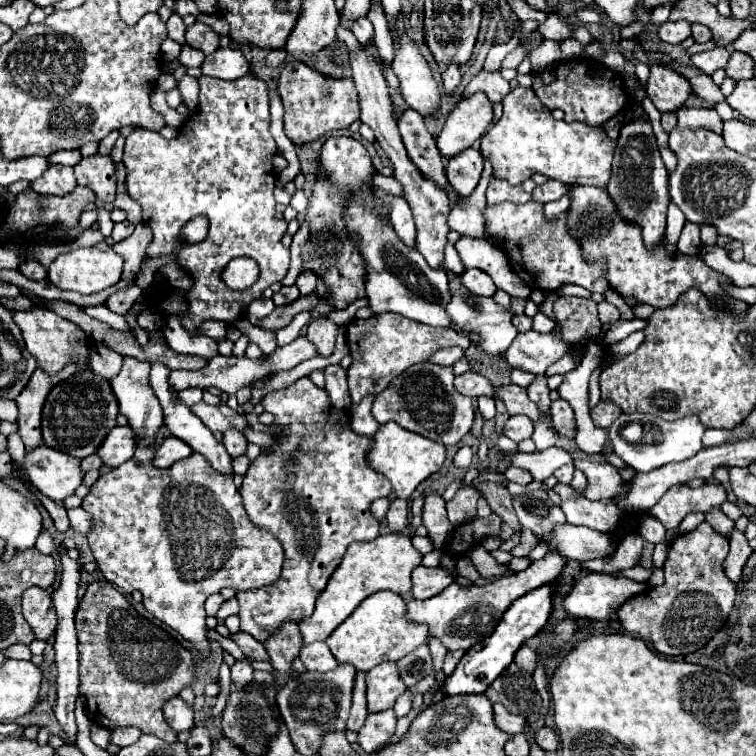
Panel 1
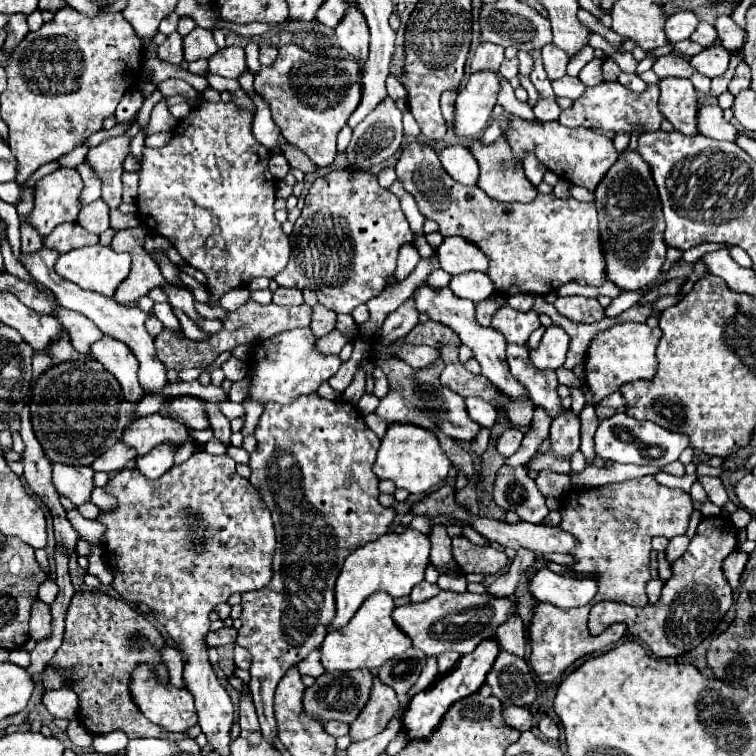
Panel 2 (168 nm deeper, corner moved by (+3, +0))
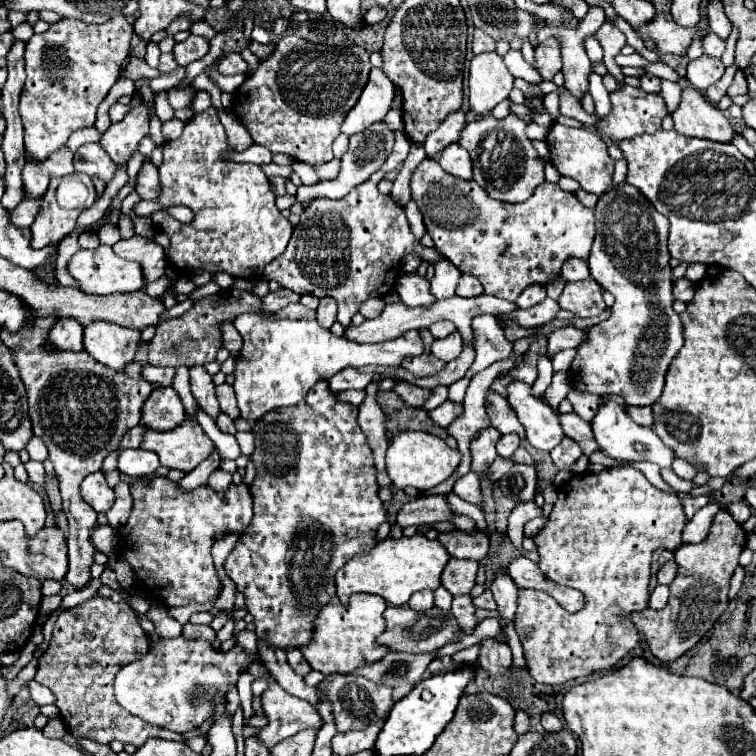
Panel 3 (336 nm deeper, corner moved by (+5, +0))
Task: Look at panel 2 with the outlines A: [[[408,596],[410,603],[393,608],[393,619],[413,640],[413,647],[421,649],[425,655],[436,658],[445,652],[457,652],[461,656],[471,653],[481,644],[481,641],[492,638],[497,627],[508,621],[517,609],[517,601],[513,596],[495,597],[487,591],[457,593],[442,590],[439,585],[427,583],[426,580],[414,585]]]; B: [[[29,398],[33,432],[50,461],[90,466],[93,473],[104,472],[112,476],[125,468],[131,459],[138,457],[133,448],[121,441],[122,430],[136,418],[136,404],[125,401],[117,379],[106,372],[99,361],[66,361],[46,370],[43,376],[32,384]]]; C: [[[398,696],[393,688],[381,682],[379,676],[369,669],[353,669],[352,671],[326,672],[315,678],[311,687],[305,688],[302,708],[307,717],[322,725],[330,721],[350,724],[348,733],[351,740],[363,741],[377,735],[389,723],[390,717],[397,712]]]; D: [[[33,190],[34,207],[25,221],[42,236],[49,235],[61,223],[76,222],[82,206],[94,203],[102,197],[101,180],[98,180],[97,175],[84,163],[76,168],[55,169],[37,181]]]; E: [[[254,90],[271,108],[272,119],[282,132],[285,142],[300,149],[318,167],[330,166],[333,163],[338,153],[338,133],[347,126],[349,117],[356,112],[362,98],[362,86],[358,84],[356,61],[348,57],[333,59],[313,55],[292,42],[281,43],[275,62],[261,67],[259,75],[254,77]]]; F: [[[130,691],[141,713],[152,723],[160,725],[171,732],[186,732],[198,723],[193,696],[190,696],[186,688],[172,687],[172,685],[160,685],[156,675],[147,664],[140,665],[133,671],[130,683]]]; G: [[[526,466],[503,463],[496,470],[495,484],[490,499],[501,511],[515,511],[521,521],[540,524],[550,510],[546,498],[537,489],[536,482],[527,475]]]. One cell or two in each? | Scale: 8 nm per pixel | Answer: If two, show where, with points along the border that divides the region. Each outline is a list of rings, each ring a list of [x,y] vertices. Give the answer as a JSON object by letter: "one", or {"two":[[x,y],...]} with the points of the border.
{"A":{"two":[[441,589],[438,593],[424,601],[411,602]]},"B":{"two":[[120,440],[117,440],[99,454],[90,465]]},"C":{"two":[[374,673],[371,677],[368,696],[361,710],[349,723]]},"D":{"two":[[76,167],[82,181],[77,198],[77,204],[80,207]]},"E":"one","F":"one","G":"one"}

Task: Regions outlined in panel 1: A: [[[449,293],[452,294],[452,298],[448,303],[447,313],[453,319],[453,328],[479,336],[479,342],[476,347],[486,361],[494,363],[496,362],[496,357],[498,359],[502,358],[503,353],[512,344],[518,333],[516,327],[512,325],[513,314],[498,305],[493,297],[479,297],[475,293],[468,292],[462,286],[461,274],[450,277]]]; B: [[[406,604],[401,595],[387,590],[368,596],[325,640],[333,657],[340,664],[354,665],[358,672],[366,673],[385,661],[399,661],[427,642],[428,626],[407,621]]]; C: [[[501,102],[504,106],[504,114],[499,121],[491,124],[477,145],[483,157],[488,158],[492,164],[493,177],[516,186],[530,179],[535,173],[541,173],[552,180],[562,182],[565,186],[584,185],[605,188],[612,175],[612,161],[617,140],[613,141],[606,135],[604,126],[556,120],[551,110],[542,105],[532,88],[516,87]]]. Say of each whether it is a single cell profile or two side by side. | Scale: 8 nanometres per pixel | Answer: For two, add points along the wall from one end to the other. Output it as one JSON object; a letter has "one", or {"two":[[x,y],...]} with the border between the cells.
{"A":"one","B":"one","C":"one"}

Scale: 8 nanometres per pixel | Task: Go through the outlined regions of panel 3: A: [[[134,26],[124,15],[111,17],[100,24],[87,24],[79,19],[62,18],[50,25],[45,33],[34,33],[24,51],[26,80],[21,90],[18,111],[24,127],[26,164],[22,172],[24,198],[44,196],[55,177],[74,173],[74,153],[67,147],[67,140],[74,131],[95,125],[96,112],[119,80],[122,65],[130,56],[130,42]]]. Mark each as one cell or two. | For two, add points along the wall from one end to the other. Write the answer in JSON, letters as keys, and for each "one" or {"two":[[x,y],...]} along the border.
{"A":{"two":[[66,144],[56,148],[42,160],[27,155]]}}

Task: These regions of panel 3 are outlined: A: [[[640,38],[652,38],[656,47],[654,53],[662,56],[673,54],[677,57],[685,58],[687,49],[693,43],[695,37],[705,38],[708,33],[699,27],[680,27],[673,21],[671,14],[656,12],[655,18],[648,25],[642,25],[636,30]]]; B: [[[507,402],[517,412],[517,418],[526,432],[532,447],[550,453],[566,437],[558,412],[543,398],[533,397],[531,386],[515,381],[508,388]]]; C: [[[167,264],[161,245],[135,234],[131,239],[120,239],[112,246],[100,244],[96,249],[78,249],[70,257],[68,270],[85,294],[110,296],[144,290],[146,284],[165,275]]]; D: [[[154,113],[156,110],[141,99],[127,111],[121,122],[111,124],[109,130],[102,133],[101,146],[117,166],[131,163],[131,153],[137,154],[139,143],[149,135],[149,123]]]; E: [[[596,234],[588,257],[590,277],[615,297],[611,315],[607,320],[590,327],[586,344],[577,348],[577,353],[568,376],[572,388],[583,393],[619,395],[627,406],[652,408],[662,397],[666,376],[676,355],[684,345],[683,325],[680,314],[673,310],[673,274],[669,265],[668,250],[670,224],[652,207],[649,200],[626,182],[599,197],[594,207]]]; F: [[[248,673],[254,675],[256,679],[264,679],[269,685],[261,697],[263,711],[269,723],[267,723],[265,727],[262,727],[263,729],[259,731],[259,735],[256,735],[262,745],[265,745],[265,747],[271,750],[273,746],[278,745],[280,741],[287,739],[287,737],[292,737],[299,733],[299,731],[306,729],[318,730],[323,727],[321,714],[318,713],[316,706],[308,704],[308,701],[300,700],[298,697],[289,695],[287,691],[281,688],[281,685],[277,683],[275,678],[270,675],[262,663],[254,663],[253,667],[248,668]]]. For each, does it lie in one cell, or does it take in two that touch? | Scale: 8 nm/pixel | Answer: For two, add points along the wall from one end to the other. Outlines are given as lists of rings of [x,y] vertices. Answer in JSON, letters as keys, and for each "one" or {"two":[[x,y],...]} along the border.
{"A":"one","B":"one","C":{"two":[[112,246],[112,250],[119,256],[137,261],[142,269],[146,283]]},"D":"one","E":"one","F":"one"}

